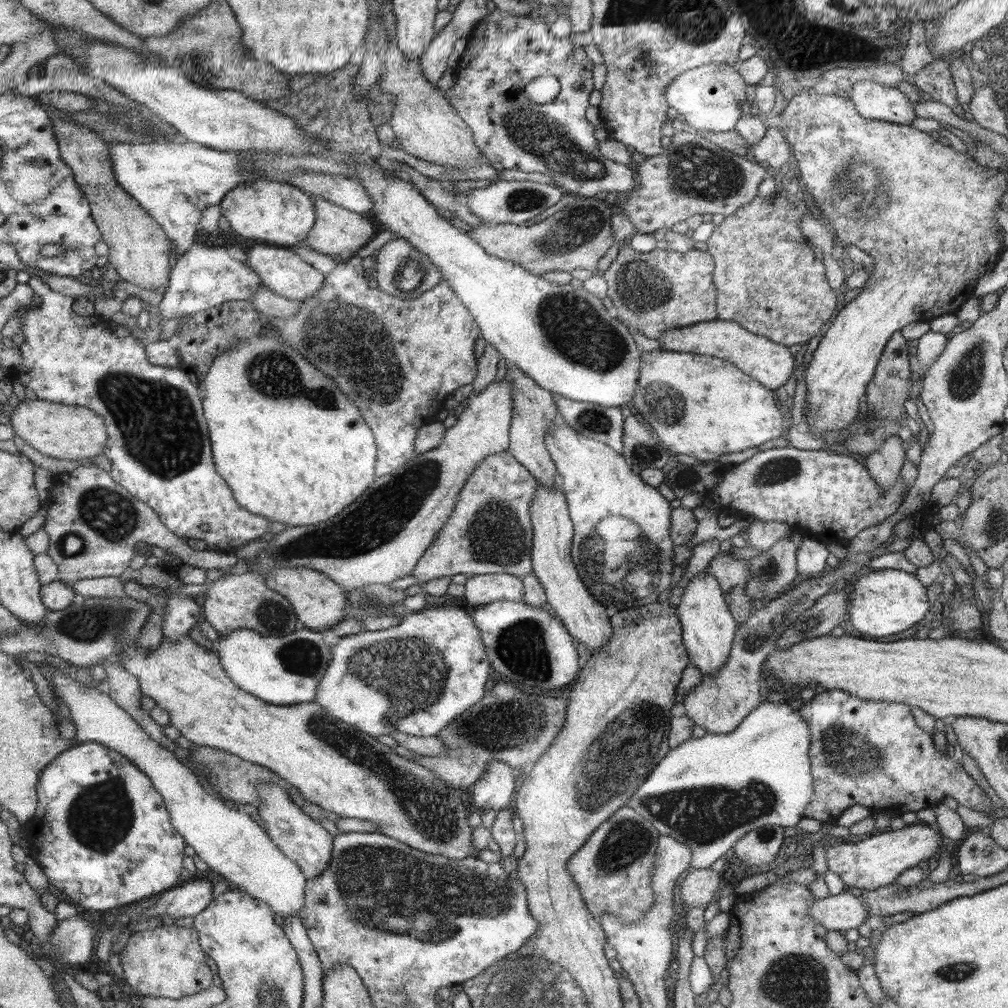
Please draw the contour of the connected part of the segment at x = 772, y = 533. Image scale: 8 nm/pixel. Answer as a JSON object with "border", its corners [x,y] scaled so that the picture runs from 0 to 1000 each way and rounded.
{"border":[[[748,516],[738,527],[741,541],[754,546],[761,546],[770,536],[781,535],[790,528],[788,522],[779,518]]]}

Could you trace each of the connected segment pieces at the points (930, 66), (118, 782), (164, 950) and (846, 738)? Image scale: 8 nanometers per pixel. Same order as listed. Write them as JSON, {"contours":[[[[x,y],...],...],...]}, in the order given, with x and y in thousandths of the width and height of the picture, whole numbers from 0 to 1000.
{"contours":[[[[926,59],[913,70],[908,72],[906,81],[908,87],[922,93],[924,99],[929,99],[943,108],[951,117],[958,118],[958,105],[949,99],[943,70],[937,59]]],[[[100,737],[74,738],[69,744],[64,744],[64,747],[62,747],[60,751],[55,752],[41,767],[38,791],[40,792],[40,799],[35,809],[39,810],[39,812],[33,813],[33,819],[35,819],[33,841],[39,843],[36,851],[49,876],[59,884],[63,885],[72,897],[92,904],[99,903],[103,906],[110,902],[116,902],[118,899],[124,900],[126,897],[136,896],[136,893],[155,891],[158,889],[158,885],[167,884],[168,881],[173,880],[172,877],[176,875],[176,871],[180,867],[183,833],[180,833],[181,829],[176,827],[174,820],[171,819],[166,799],[164,799],[161,789],[151,779],[147,769],[128,756],[128,753],[120,746],[111,744],[110,741],[102,740]]],[[[160,918],[151,923],[131,925],[118,946],[123,970],[138,987],[176,992],[206,981],[211,968],[203,955],[202,941],[191,921]]],[[[818,684],[808,689],[793,703],[795,712],[803,721],[803,756],[807,786],[798,810],[814,815],[832,812],[838,802],[854,798],[863,804],[877,806],[879,802],[891,806],[909,806],[915,802],[925,803],[932,799],[938,790],[946,792],[953,800],[973,805],[978,810],[987,803],[982,794],[975,790],[969,778],[957,766],[941,766],[939,754],[928,744],[924,730],[908,720],[906,710],[902,708],[902,699],[852,693],[834,685]]]]}

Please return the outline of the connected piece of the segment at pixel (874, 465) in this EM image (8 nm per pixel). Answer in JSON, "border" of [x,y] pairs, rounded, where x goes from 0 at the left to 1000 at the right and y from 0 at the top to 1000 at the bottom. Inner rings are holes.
{"border":[[[881,433],[868,448],[858,454],[858,463],[876,487],[889,480],[896,458],[898,450],[894,444],[894,434]]]}

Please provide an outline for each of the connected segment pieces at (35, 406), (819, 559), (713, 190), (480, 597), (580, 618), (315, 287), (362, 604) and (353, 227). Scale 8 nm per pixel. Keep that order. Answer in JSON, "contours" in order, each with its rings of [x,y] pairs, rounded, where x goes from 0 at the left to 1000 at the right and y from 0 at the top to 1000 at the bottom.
{"contours":[[[[24,395],[11,409],[11,422],[16,431],[53,454],[76,457],[80,454],[91,455],[101,450],[107,440],[108,432],[104,415],[89,405],[76,402],[59,401],[39,395]]],[[[795,529],[795,537],[793,538],[793,542],[790,543],[790,566],[803,572],[811,571],[818,565],[818,562],[820,561],[819,554],[822,551],[823,549],[820,548],[814,537],[812,537],[803,530]]],[[[674,129],[665,136],[666,143],[652,155],[640,156],[638,161],[630,163],[632,183],[625,189],[615,192],[609,206],[630,225],[630,231],[648,231],[655,226],[665,227],[668,222],[678,220],[688,213],[713,212],[723,215],[736,203],[747,199],[753,183],[761,176],[761,168],[756,163],[743,161],[739,156],[731,155],[705,143],[703,139],[686,133],[686,130]]],[[[499,568],[463,571],[460,592],[470,603],[489,596],[519,596],[519,574]]],[[[535,480],[532,484],[527,502],[528,568],[539,582],[543,599],[557,614],[564,630],[568,631],[568,636],[577,639],[581,651],[586,651],[602,640],[604,633],[607,632],[606,613],[602,611],[600,602],[588,593],[567,557],[566,542],[570,523],[567,521],[563,502],[563,497],[555,482],[543,483]]],[[[256,240],[244,249],[243,254],[245,254],[243,262],[258,274],[259,282],[263,286],[290,299],[301,299],[302,296],[311,294],[321,283],[320,272],[303,262],[301,258],[297,258],[297,254],[288,246]]],[[[366,579],[353,583],[342,588],[344,599],[342,600],[342,613],[351,613],[357,617],[360,627],[370,627],[374,625],[389,624],[390,621],[397,620],[403,609],[399,597],[401,595],[401,585],[390,585],[384,579]]],[[[307,194],[313,206],[313,218],[310,227],[302,236],[301,242],[305,246],[313,248],[313,250],[328,254],[334,260],[349,255],[354,250],[354,246],[358,246],[366,238],[368,222],[364,218],[360,218],[359,214],[354,214],[349,209],[342,208],[341,205],[332,204],[328,200],[316,196],[316,194]]]]}

